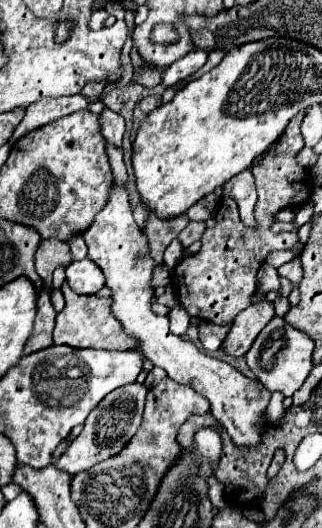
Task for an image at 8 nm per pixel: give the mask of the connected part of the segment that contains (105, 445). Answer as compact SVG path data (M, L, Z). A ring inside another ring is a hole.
M137 382L127 384L115 392L109 392L109 396L103 398L97 404L97 408L87 416L83 432L69 444L69 448L63 452L63 456L55 462L55 468L59 468L61 472L67 472L69 476L75 476L83 470L89 470L93 464L119 454L129 444L129 440L137 434L137 430L141 426L145 394L147 394L147 388Z

